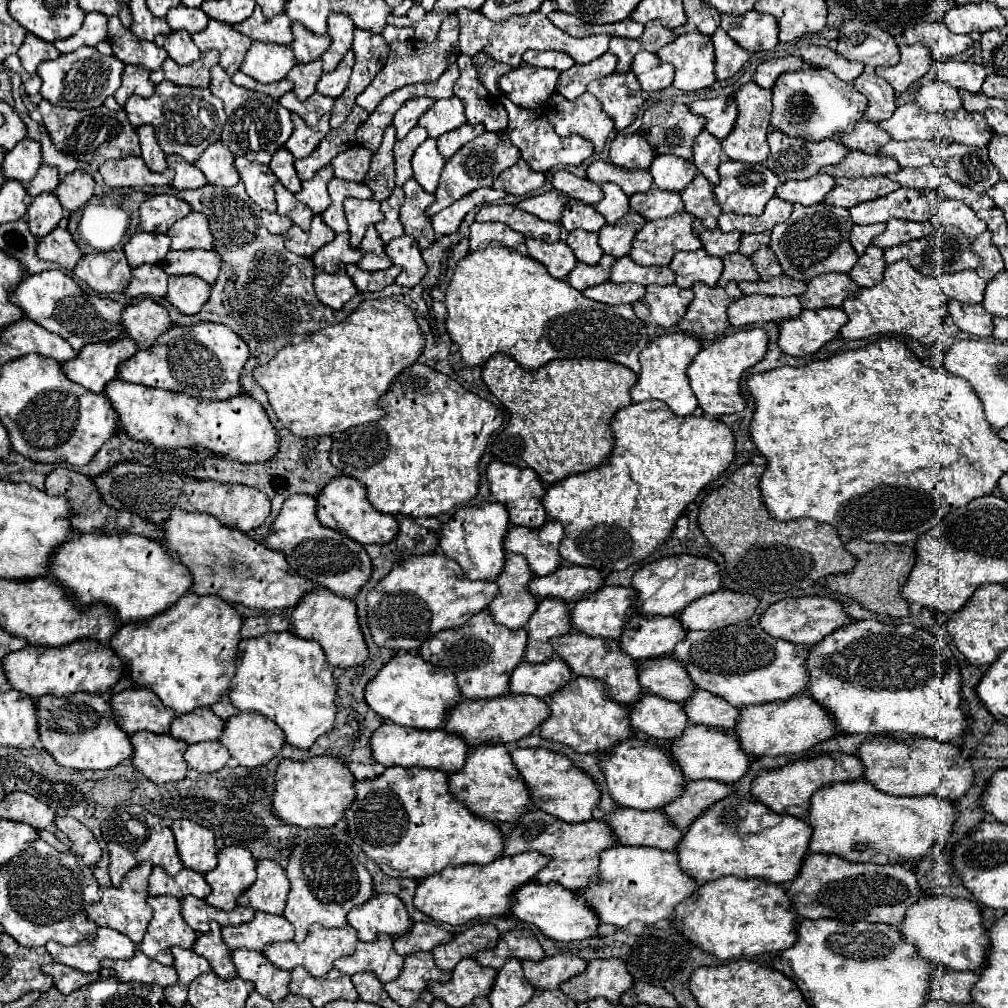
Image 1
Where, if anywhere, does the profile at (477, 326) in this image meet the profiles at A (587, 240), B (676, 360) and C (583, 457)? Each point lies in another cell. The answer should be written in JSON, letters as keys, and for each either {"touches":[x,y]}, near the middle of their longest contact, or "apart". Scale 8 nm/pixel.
{"A":"apart","B":{"touches":[639,355]},"C":{"touches":[559,358]}}

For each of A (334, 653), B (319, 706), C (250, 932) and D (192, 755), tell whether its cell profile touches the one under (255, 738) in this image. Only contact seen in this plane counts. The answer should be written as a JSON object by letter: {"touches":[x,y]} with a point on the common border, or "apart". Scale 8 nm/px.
{"A":"apart","B":{"touches":[269,720]},"C":"apart","D":{"touches":[227,749]}}

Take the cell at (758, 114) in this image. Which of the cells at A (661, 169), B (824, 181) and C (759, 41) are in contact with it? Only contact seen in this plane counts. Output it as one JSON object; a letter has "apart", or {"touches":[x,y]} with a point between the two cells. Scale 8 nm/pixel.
{"A":"apart","B":"apart","C":"apart"}

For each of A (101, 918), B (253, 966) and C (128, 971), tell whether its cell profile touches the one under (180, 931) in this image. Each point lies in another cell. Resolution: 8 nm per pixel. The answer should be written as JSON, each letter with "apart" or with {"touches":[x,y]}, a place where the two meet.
{"A":{"touches":[150,918]},"B":"apart","C":{"touches":[152,959]}}

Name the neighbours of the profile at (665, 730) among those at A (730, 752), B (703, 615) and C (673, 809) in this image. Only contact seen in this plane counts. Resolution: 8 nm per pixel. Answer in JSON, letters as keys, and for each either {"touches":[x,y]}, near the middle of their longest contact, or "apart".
{"A":{"touches":[682,734]},"B":"apart","C":"apart"}

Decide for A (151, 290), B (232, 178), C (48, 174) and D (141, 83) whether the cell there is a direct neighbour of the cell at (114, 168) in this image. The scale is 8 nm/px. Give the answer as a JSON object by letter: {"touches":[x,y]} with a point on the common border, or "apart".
{"A":"apart","B":"apart","C":"apart","D":"apart"}

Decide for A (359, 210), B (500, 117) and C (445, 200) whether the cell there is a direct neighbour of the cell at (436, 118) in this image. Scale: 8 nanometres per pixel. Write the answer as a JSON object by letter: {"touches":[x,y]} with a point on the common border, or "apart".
{"A":"apart","B":{"touches":[463,106]},"C":"apart"}

